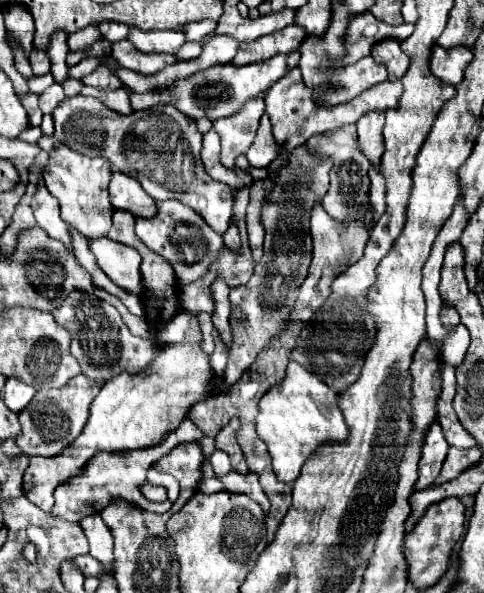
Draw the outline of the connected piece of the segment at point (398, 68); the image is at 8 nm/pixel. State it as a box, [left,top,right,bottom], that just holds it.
[372,39,408,79]

